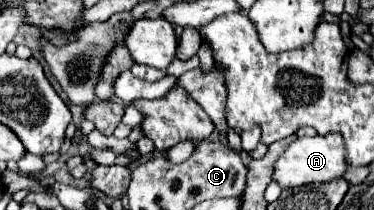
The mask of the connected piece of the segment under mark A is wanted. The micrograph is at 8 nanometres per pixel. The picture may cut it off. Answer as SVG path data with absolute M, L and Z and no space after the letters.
M341 134L313 136L313 138L297 138L289 148L273 164L273 180L281 188L295 188L313 182L329 182L333 178L341 178L345 172L345 146L341 142Z

